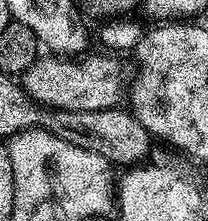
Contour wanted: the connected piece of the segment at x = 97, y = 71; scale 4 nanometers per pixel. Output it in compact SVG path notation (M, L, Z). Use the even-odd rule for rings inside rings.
M104 51L99 52L89 52L79 59L72 55L37 56L36 62L22 75L23 87L36 104L49 105L52 109L62 111L115 109L123 102L120 100L123 97L125 100L126 97L124 69L116 58L119 56L109 55Z

